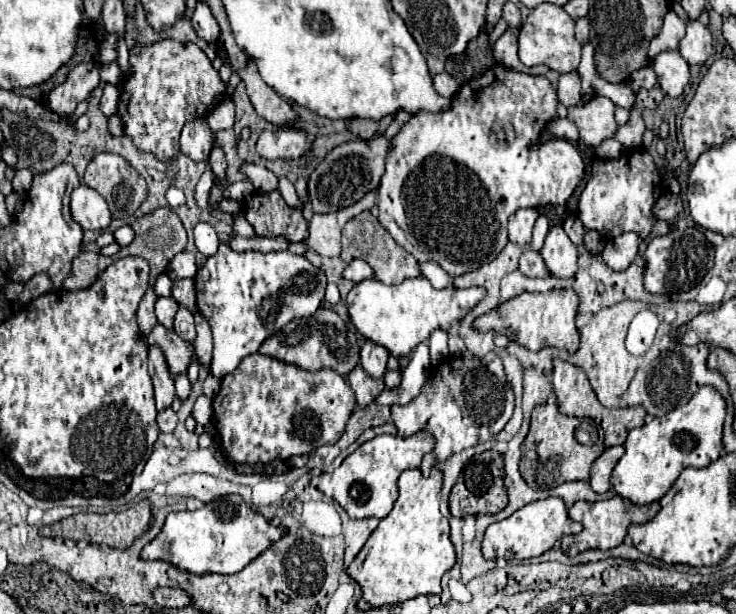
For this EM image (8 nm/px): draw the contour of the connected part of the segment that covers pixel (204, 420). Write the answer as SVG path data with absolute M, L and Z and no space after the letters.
M201 395L197 401L195 401L195 407L193 407L193 413L197 423L201 425L209 425L211 423L211 417L213 417L213 407L209 407L209 399L205 395Z

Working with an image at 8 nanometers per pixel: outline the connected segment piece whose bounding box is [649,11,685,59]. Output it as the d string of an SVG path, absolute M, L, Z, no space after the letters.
M669 11L665 15L665 23L663 23L659 35L651 41L649 59L655 59L663 51L677 49L679 47L679 41L683 39L683 35L685 35L685 23L673 11Z

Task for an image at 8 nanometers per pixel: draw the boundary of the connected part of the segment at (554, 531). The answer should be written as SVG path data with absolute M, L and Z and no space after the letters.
M549 497L543 501L535 501L529 503L525 507L521 507L519 511L515 511L513 515L509 515L503 521L491 523L485 531L481 549L483 549L483 557L485 559L531 559L531 557L539 557L545 551L549 551L563 535L565 529L569 527L571 519L567 515L567 507L565 503L561 503L561 499L557 497Z

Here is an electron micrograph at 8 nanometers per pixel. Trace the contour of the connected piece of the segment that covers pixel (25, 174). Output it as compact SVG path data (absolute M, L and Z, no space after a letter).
M19 169L15 173L15 177L13 177L13 189L15 189L15 193L25 195L29 191L29 187L31 187L31 179L33 179L33 173L29 169Z

